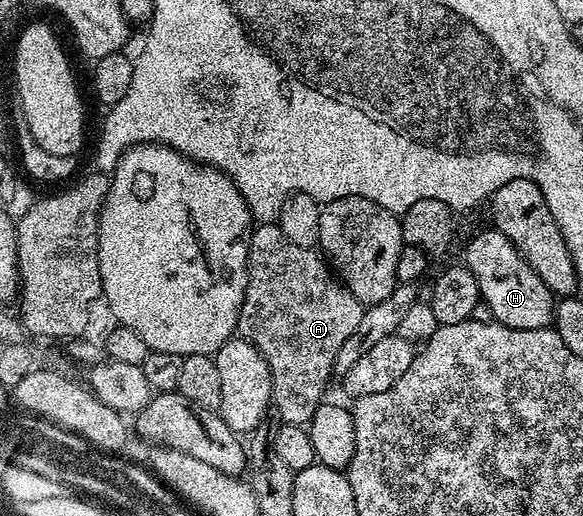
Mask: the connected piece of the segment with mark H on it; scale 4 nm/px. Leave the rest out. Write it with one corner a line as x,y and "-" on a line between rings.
493,228
480,231
466,246
464,265
470,269
472,276
476,276
480,299
490,309
489,317
493,321
517,330
544,330
553,323
555,294
526,263
504,232

